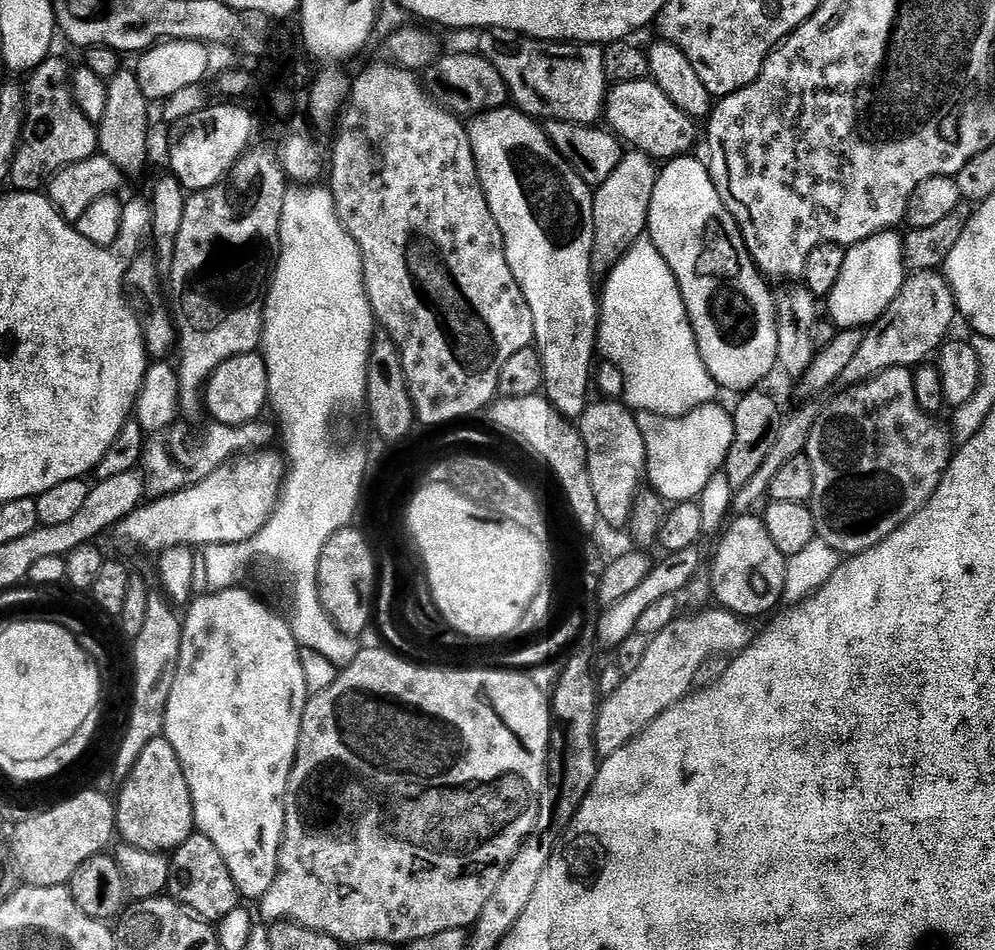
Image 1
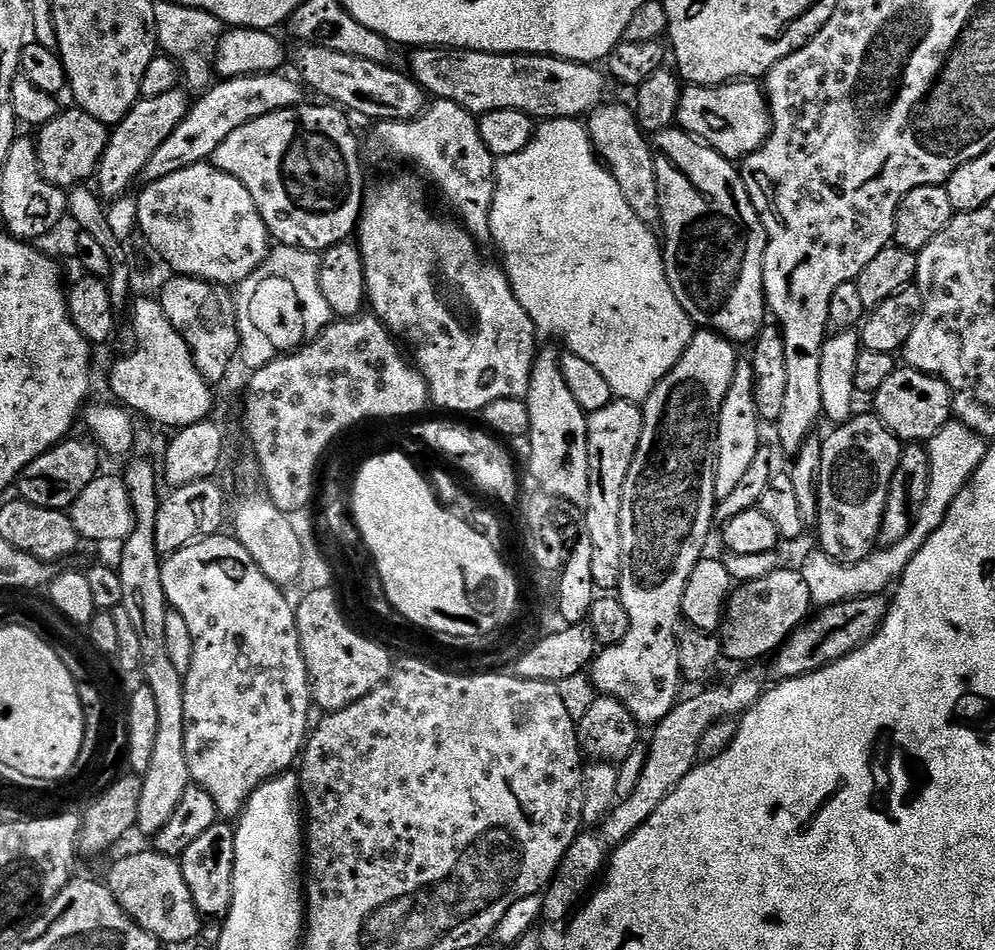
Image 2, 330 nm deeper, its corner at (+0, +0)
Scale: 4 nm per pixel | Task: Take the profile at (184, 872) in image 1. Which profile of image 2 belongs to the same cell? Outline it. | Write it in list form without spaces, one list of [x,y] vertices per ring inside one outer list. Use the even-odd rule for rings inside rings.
[[[218,822],[210,826],[186,849],[178,859],[182,878],[186,878],[186,887],[190,890],[190,898],[194,898],[194,906],[198,906],[201,917],[208,916],[216,922],[223,921],[224,917],[230,914],[230,906],[234,902],[234,858],[236,857],[236,830],[231,823]]]

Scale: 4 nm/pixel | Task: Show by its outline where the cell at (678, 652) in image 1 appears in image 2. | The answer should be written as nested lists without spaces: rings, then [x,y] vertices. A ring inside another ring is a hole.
[[[887,595],[863,596],[819,609],[811,618],[799,624],[771,657],[772,672],[777,681],[802,678],[814,674],[860,648],[884,624],[890,603]]]

